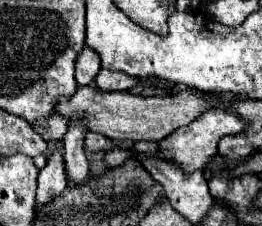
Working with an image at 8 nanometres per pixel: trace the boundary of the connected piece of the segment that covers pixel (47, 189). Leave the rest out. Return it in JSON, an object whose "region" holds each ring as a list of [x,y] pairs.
{"region":[[[54,150],[48,158],[48,164],[40,170],[38,176],[38,192],[36,192],[36,202],[46,204],[52,198],[60,196],[60,192],[68,186],[68,176],[64,168],[64,158],[60,150]]]}

